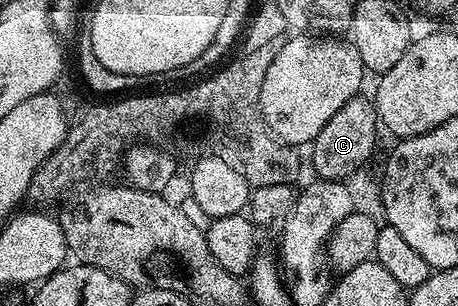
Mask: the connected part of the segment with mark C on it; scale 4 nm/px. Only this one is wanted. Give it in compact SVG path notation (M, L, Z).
M358 94L352 100L339 108L323 126L313 142L313 168L318 177L323 180L348 181L352 172L357 172L373 156L373 147L377 144L379 121L377 110L372 99Z

